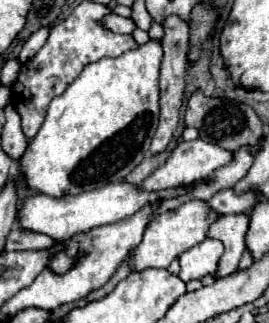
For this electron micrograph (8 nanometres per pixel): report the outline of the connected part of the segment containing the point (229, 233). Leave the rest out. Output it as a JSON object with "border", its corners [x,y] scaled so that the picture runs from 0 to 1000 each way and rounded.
{"border":[[[848,663],[781,700],[766,731],[810,737],[833,755],[833,793],[825,793],[810,836],[803,836],[810,861],[833,861],[885,830],[892,793],[914,774],[907,731],[922,718],[922,693],[929,693],[922,663]]]}

